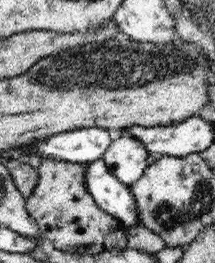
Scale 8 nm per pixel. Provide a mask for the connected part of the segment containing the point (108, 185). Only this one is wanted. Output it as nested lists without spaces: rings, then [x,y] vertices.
[[[105,161],[85,163],[85,187],[94,201],[125,228],[138,226],[137,209],[133,209],[133,193],[129,185],[109,172]]]

